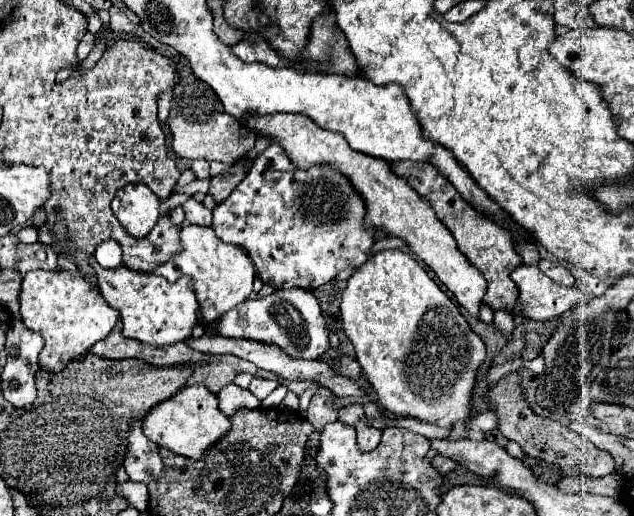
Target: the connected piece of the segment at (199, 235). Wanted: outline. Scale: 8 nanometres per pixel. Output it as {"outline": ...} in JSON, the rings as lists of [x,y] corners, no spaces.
{"outline":[[[185,226],[181,230],[181,244],[183,252],[179,252],[179,256],[175,256],[169,264],[159,266],[155,274],[165,276],[169,282],[177,282],[181,276],[189,276],[193,280],[203,324],[217,322],[227,310],[249,298],[253,292],[255,266],[239,246],[221,242],[215,232],[205,226]]]}

